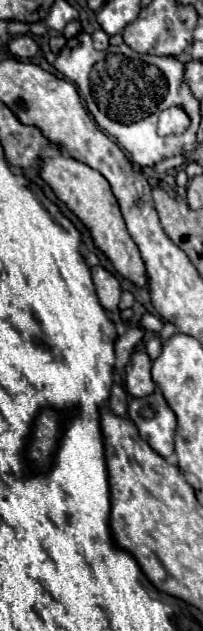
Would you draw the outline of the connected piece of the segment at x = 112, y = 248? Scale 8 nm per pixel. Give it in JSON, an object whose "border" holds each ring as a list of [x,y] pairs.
{"border":[[[44,153],[44,161],[40,161],[40,177],[50,185],[54,195],[82,221],[82,225],[90,231],[94,247],[110,259],[114,269],[134,285],[146,285],[146,269],[140,259],[140,251],[126,231],[110,183],[96,169],[62,153]]]}

